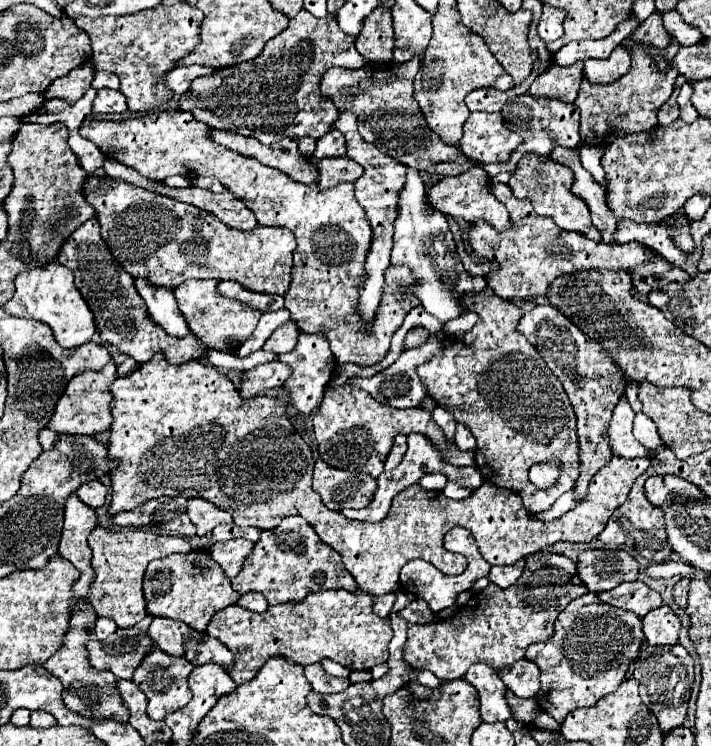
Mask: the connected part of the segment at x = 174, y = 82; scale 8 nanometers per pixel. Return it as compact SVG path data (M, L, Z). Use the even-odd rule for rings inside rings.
M189 65L189 67L177 67L173 71L169 71L165 75L165 85L175 93L175 95L183 95L187 93L187 89L191 87L191 81L197 77L205 77L211 73L217 73L219 69L211 69L211 67L199 67L199 65Z

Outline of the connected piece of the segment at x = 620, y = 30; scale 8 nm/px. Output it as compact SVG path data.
M631 15L627 21L619 23L615 33L611 33L609 37L601 39L601 41L571 41L565 47L561 47L553 57L551 63L559 65L559 67L567 67L573 65L575 61L585 61L585 59L607 59L611 55L611 51L621 45L621 41L633 33L633 29L639 27L639 19L635 15Z

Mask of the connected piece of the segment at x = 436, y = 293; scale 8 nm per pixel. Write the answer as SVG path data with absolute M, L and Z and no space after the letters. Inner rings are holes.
M407 167L407 179L409 181L401 191L399 217L393 223L395 235L393 235L391 265L407 265L419 279L419 285L413 287L413 293L421 299L423 309L435 315L439 321L449 321L463 313L461 295L479 293L485 289L487 283L485 277L471 277L463 269L463 263L455 253L455 241L445 215L425 203L425 187L423 181L419 179L419 173Z

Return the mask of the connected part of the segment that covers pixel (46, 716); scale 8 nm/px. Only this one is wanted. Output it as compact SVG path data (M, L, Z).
M33 711L33 713L31 713L31 723L29 723L29 725L35 727L35 729L49 729L49 727L57 725L57 721L55 721L55 717L53 717L51 713Z

